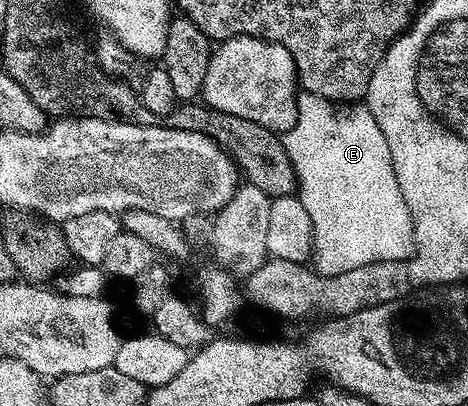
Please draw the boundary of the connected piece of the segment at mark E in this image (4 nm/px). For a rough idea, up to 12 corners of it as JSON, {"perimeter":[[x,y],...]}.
{"perimeter":[[311,92],[283,144],[320,273],[414,255],[376,118]]}

